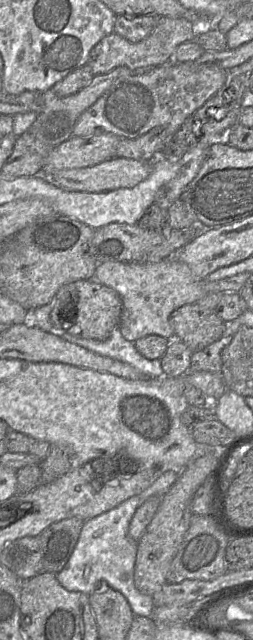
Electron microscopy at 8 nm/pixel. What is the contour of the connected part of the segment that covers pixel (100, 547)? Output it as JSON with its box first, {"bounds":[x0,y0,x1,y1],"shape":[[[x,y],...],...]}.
{"bounds":[56,496,154,617],"shape":[[[132,496],[123,501],[115,508],[104,512],[94,518],[84,521],[80,536],[73,549],[73,552],[65,565],[65,567],[58,572],[56,579],[67,591],[79,591],[86,595],[95,593],[96,583],[104,581],[107,585],[119,591],[127,600],[134,616],[151,617],[154,610],[154,603],[151,596],[142,594],[134,584],[134,566],[137,553],[138,542],[134,541],[128,534],[130,521],[139,507],[139,497]]]}

